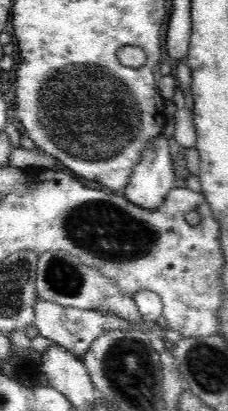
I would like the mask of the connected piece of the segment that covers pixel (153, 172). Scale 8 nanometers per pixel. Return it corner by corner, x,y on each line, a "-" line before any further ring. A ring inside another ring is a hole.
161,133
141,151
141,156
133,167
131,178
123,195
125,195
125,199
129,199
135,205
145,209
158,209
163,204
167,193
175,187
175,180
175,168
171,161
169,141

